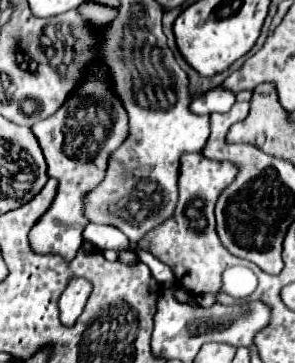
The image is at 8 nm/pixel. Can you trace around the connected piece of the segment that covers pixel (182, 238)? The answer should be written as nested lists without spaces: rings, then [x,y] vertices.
[[[184,153],[182,167],[180,167],[180,199],[176,207],[176,215],[164,221],[156,231],[150,231],[144,241],[138,245],[142,249],[152,251],[162,263],[166,263],[178,281],[178,285],[186,287],[194,295],[212,291],[218,293],[220,303],[228,303],[230,295],[220,293],[220,239],[216,235],[216,221],[214,221],[214,205],[222,191],[236,179],[238,165],[230,161],[214,161],[200,153]]]

